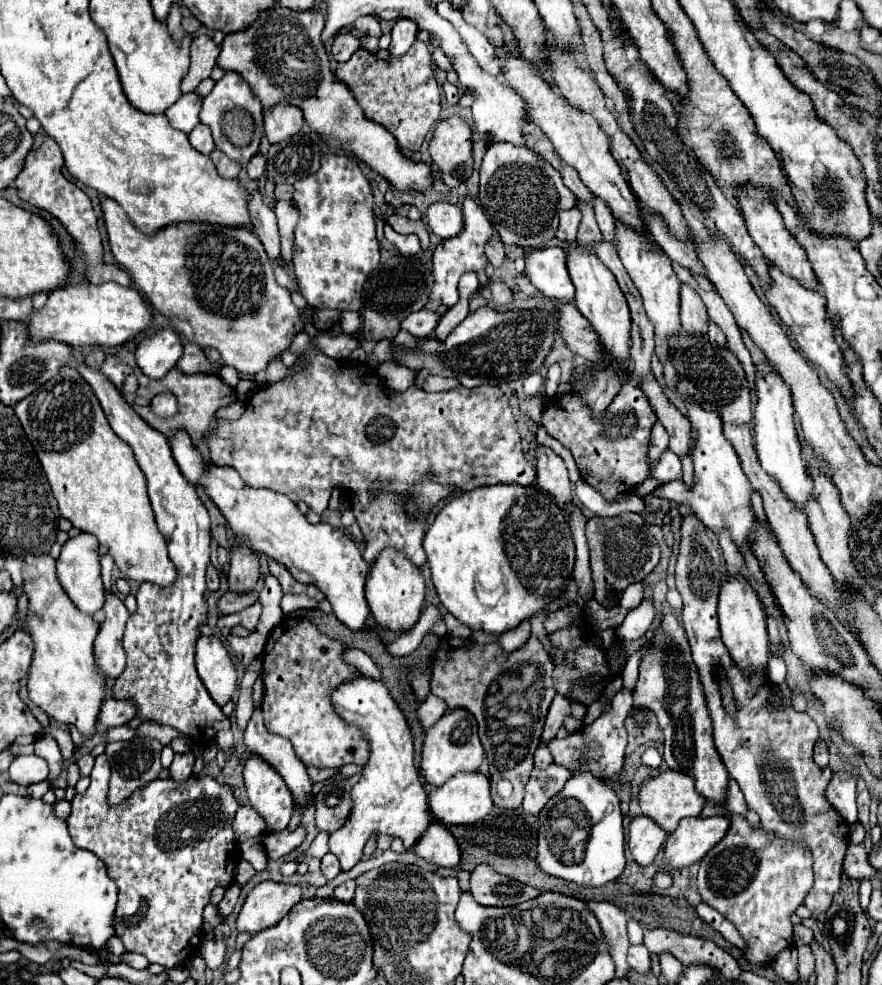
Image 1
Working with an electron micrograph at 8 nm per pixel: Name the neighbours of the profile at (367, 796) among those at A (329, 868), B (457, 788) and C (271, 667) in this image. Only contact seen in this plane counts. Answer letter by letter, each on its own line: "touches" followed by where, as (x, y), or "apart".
A: touches (337, 859)
B: touches (429, 807)
C: touches (350, 723)

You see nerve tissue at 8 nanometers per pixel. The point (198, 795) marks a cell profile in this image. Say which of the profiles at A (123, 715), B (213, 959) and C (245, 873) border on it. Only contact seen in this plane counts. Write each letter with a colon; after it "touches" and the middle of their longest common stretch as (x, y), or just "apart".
A: apart
B: touches (199, 945)
C: touches (234, 870)

